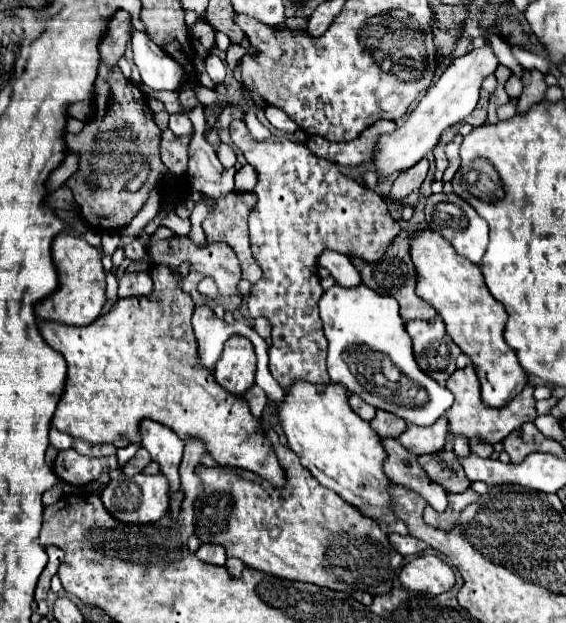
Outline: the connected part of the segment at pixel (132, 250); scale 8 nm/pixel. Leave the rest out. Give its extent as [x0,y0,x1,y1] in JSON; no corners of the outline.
[124,241,146,261]

